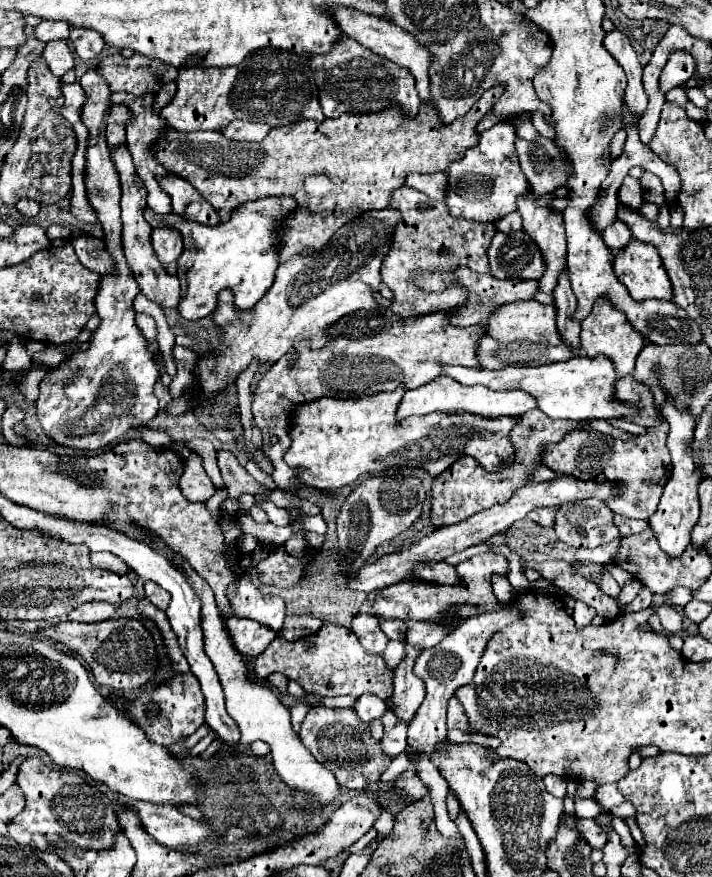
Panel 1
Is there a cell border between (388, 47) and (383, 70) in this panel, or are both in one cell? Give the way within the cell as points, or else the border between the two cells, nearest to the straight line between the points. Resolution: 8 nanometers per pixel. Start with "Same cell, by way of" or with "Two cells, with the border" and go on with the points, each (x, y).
Two cells, with the border (346, 38), (355, 40), (384, 60), (392, 61), (399, 65), (399, 67), (404, 67), (411, 71), (422, 102)

